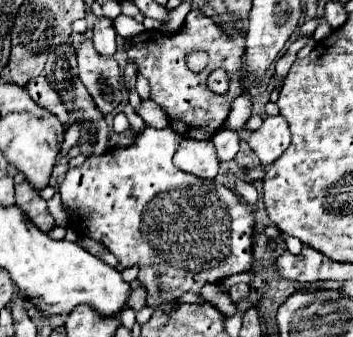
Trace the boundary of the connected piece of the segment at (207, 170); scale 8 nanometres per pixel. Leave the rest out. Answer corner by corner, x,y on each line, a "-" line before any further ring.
182,139
178,151
174,153
174,165
196,177
214,179
218,173
218,157
214,143
210,139

